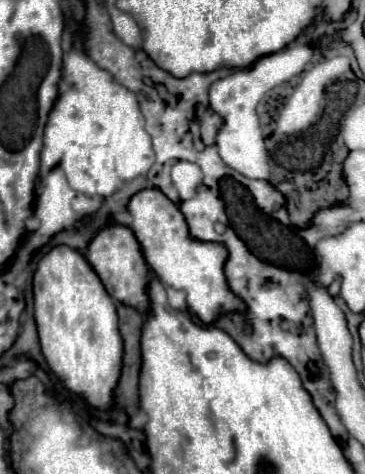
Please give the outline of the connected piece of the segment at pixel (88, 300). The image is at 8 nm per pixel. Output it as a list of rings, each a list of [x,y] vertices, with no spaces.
[[[60,245],[42,257],[34,273],[34,317],[38,325],[42,355],[46,357],[48,367],[62,381],[62,385],[70,393],[84,397],[92,409],[110,411],[114,407],[114,389],[122,375],[124,341],[118,331],[116,303],[106,293],[104,285],[100,283],[98,275],[92,271],[90,263],[84,259],[82,253]]]

